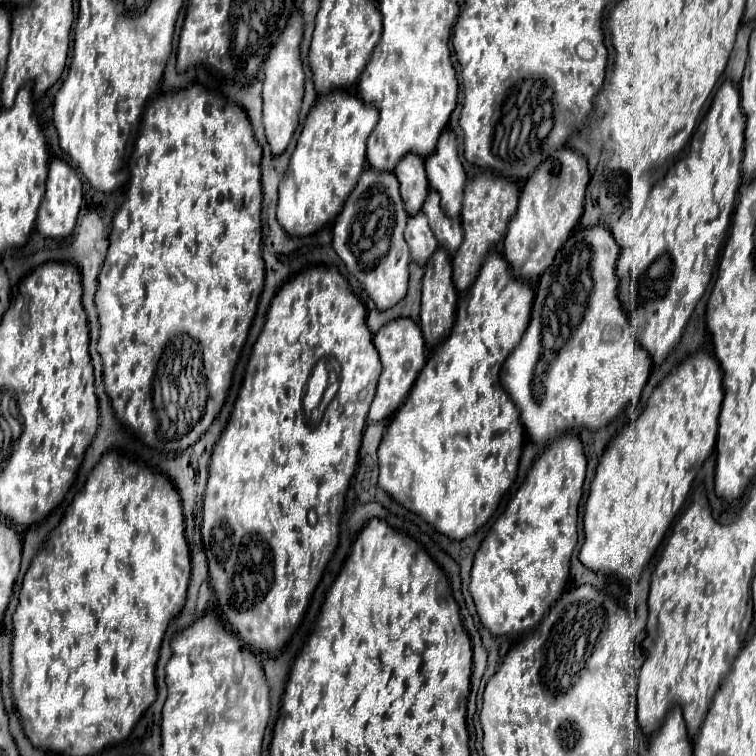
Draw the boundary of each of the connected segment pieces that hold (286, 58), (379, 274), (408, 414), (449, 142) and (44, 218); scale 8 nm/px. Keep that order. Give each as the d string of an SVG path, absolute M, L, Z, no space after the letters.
M294 9L286 29L282 31L282 37L278 45L270 51L270 57L266 59L266 65L262 67L264 73L264 87L262 87L262 99L264 99L264 127L266 127L266 139L272 147L274 157L282 155L286 147L292 141L292 135L298 127L302 97L304 97L304 69L300 61L300 41L302 41L302 17Z
M368 169L362 173L356 189L348 197L332 231L332 245L348 271L360 281L364 291L376 303L378 311L394 307L404 299L408 289L410 249L404 241L408 213L404 211L394 173Z
M496 251L488 253L480 275L470 291L458 303L458 321L454 333L442 349L436 349L428 359L422 375L414 383L410 397L392 417L378 449L380 477L378 485L400 505L420 515L438 533L452 541L462 541L474 535L496 511L502 495L516 479L518 459L524 443L524 429L518 421L518 409L510 395L500 385L500 367L512 349L520 343L532 311L534 291L528 283L518 281L504 257Z
M450 129L442 133L436 153L426 157L424 165L426 165L430 189L438 191L442 199L442 211L448 217L460 217L466 173L458 159L456 137Z
M54 159L50 163L50 171L48 171L48 181L46 181L46 197L40 205L38 211L38 219L36 219L36 229L44 235L44 237L52 237L52 239L62 239L62 237L70 237L74 233L74 225L76 225L76 217L82 205L82 181L78 179L76 171L64 163L62 159Z

